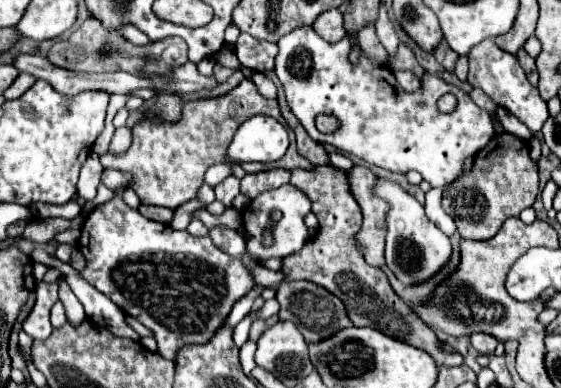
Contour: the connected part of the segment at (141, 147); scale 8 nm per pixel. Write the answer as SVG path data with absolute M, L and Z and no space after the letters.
M244 78L240 86L236 86L226 96L186 102L182 110L182 120L176 124L148 120L138 122L132 128L132 146L124 154L106 152L100 156L100 162L104 168L116 168L132 174L130 188L136 192L140 204L174 210L176 206L196 198L198 188L204 184L204 174L212 164L232 162L226 150L233 139L234 129L254 114L272 116L286 126L278 102L264 98L258 92L256 84Z

